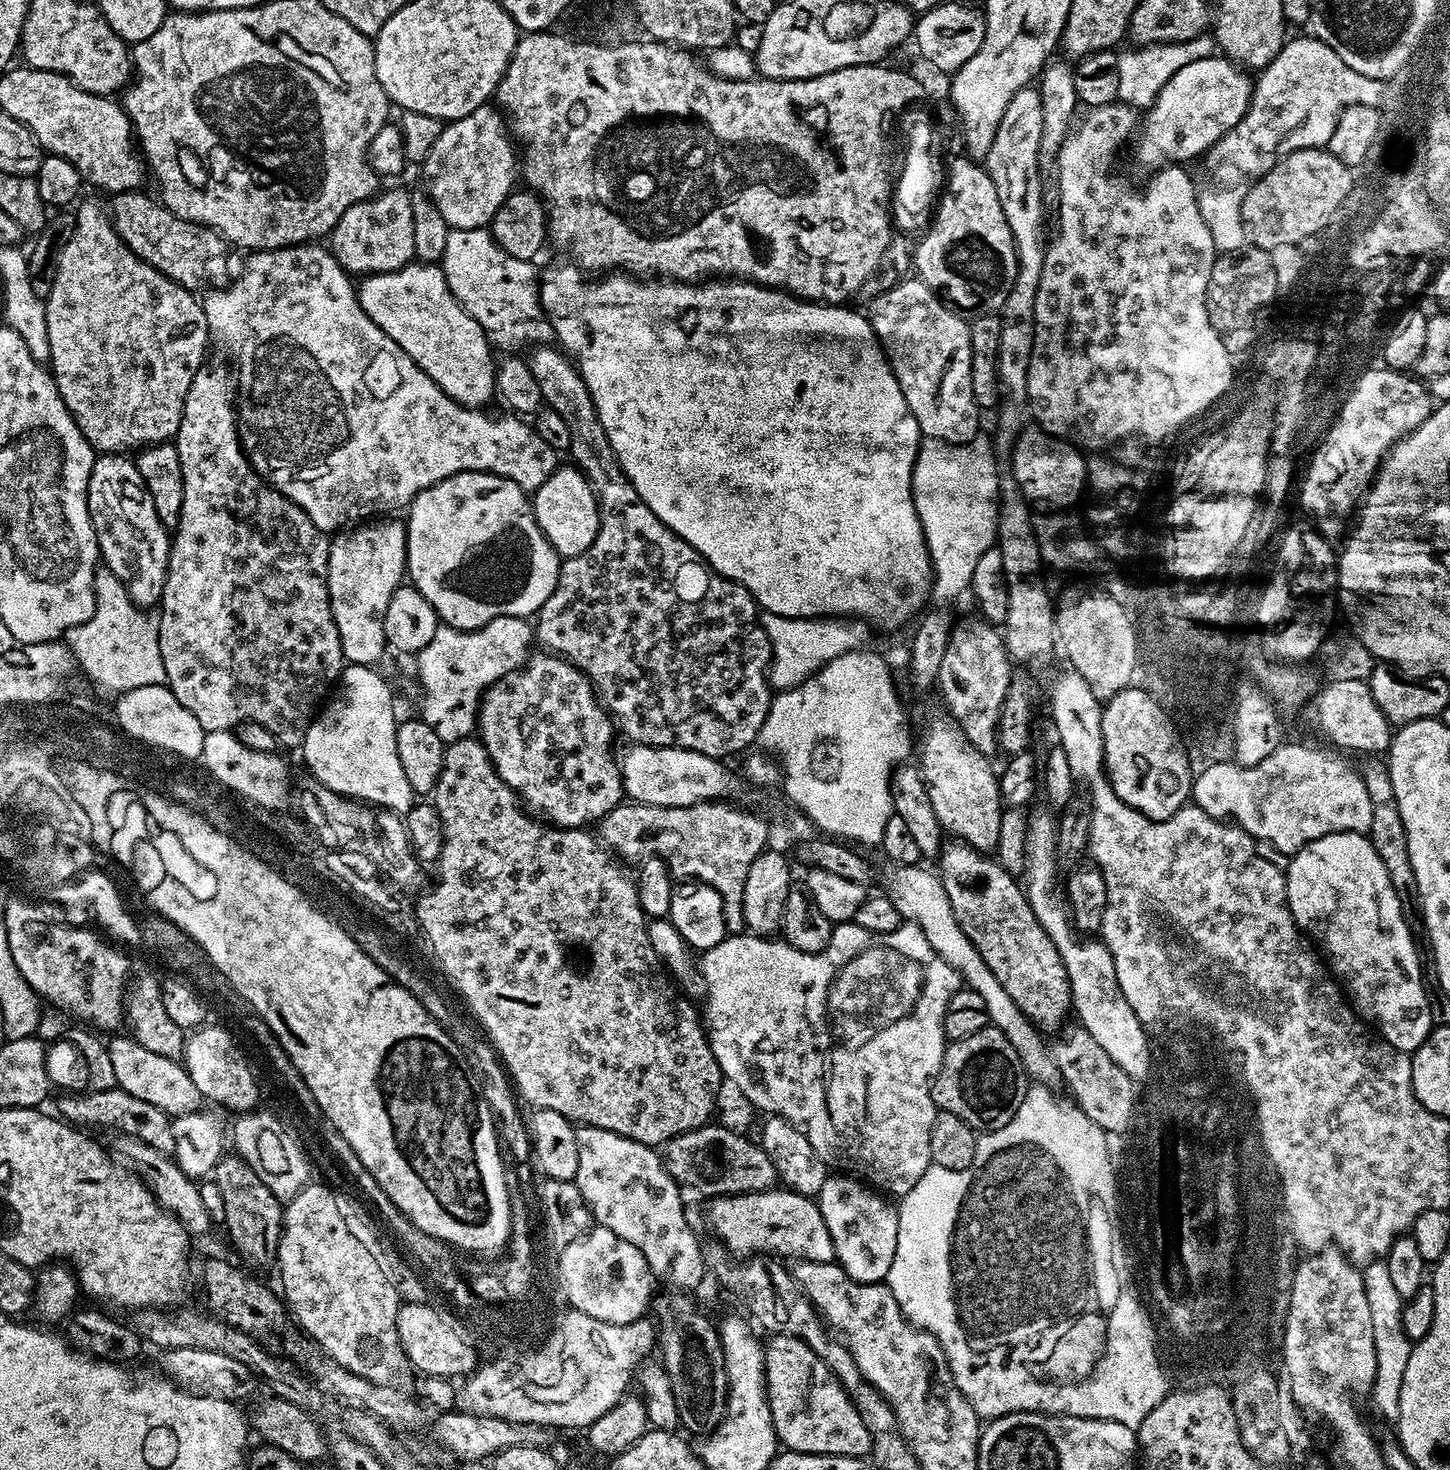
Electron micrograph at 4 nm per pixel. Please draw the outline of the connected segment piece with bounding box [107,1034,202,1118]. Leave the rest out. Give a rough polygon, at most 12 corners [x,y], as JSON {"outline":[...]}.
{"outline":[[107,1041],[117,1088],[171,1118],[201,1111],[181,1061]]}

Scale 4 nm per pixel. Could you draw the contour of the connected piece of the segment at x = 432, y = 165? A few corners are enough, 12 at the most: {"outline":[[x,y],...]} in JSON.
{"outline":[[491,103],[445,123],[422,168],[449,229],[491,225],[518,148]]}

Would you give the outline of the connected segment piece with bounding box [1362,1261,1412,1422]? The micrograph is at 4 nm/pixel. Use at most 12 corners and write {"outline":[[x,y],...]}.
{"outline":[[1385,1261],[1363,1267],[1375,1350],[1370,1399],[1385,1421],[1411,1352]]}

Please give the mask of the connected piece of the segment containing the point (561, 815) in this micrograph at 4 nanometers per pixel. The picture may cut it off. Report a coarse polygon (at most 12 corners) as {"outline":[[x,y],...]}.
{"outline":[[533,651],[480,701],[478,739],[537,817],[584,828],[625,799],[614,721]]}

